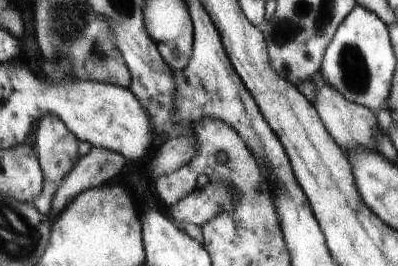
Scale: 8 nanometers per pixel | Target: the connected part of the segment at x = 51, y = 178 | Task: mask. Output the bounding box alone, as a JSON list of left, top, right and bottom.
[32,116,80,216]

